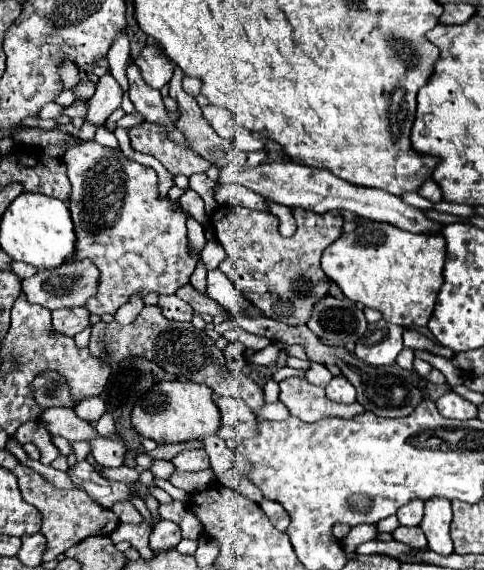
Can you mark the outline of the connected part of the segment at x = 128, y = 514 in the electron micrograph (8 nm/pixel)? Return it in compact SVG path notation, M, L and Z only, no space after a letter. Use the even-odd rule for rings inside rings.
M131 501L115 503L115 505L113 505L113 513L117 515L117 519L119 519L121 523L133 523L133 525L143 523L143 515L135 509L135 505L133 505Z

